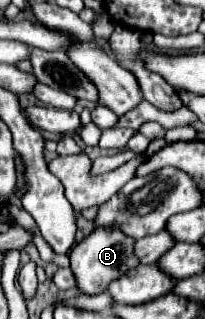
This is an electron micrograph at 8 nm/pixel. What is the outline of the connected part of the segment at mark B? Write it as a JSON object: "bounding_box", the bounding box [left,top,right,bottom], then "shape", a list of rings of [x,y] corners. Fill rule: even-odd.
{"bounding_box":[70,227,140,295],"shape":[[[96,227],[82,243],[72,247],[70,261],[72,261],[72,271],[76,275],[78,287],[86,295],[98,295],[106,291],[106,285],[110,281],[122,277],[122,273],[128,273],[130,269],[136,269],[140,265],[138,257],[134,257],[134,237],[126,237],[120,229],[110,229],[110,227]]]}

